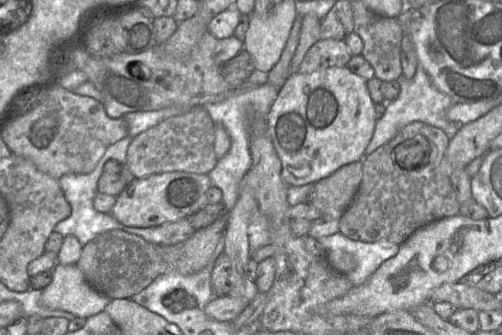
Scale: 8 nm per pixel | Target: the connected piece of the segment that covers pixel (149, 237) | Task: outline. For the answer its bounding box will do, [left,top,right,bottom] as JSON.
[54,136,161,246]

